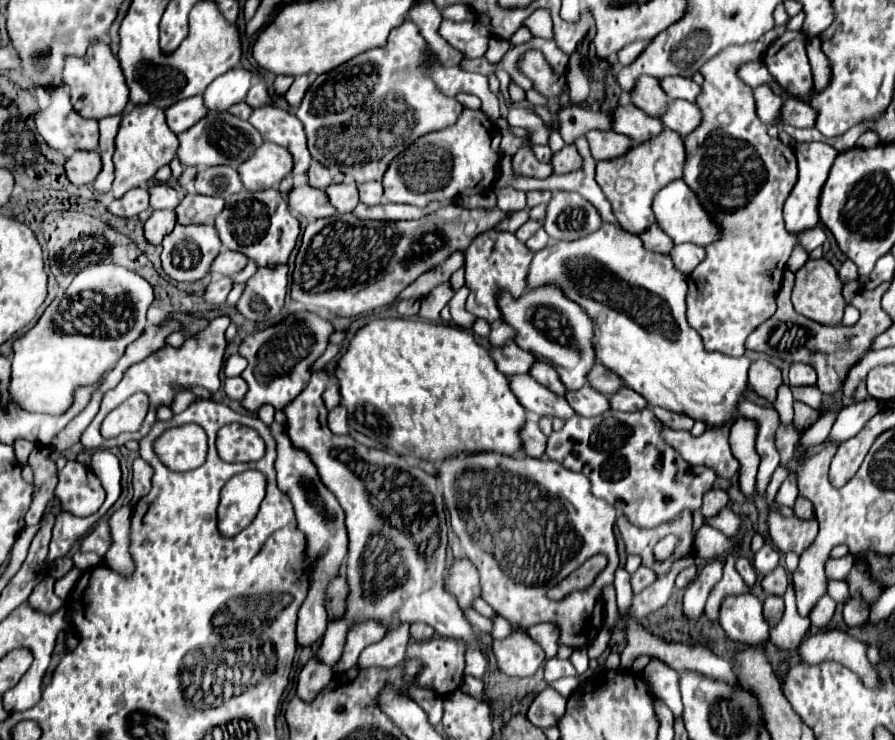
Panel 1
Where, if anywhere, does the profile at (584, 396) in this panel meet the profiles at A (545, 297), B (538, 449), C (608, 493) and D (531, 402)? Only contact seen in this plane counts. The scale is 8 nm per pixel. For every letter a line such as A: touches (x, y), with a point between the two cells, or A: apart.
A: touches (578, 389)
B: apart
C: touches (591, 416)
D: touches (569, 404)

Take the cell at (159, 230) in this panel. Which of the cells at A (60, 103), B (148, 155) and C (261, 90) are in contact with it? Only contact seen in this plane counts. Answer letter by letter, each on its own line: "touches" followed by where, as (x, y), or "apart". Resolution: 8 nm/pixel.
A: apart
B: apart
C: apart

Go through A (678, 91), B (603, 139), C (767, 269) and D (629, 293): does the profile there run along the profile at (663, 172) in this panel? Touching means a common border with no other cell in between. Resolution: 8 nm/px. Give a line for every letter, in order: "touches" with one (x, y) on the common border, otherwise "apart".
A: apart
B: touches (615, 157)
C: touches (684, 156)
D: touches (627, 231)

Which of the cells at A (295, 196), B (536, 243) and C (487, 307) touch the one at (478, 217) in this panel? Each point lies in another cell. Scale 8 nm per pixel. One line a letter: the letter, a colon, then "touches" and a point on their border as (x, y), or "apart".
A: touches (321, 218)
B: apart
C: touches (477, 236)

